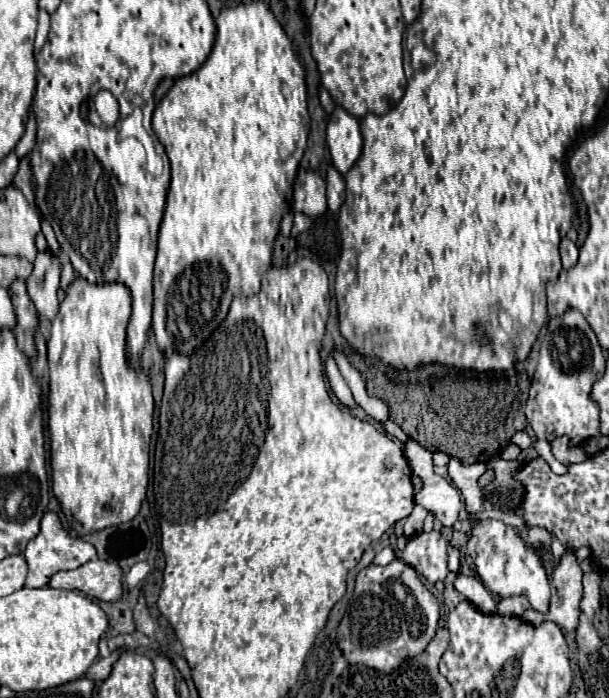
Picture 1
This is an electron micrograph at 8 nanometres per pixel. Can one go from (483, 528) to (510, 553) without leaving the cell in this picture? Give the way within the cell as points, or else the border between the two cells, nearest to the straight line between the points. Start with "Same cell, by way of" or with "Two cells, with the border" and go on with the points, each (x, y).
Same cell, by way of (499, 534), (504, 545)

